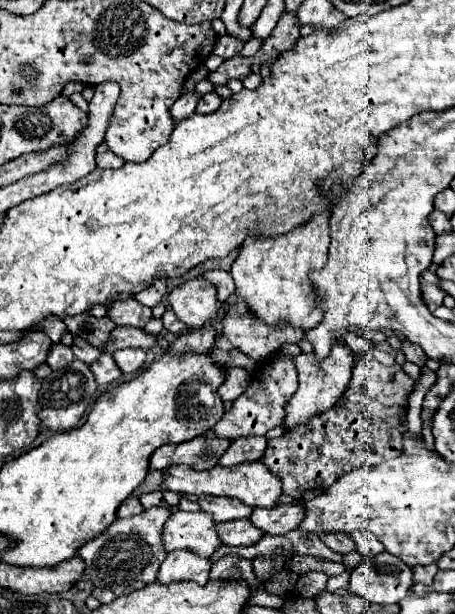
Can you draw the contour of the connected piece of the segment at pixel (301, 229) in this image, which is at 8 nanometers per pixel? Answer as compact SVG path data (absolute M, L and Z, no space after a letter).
M328 206L324 212L312 216L308 222L304 222L302 226L298 226L296 230L282 234L282 236L248 236L240 248L240 254L236 258L236 262L232 264L232 278L236 282L236 298L232 296L230 300L236 302L238 298L244 298L250 312L254 312L260 320L264 320L266 324L274 324L274 326L282 326L286 322L290 322L296 328L302 330L312 330L314 326L320 324L322 320L322 310L320 310L320 302L316 302L316 290L312 290L312 280L310 280L310 270L312 266L324 266L326 264L326 254L328 254L328 220L330 220L330 212L332 206Z

